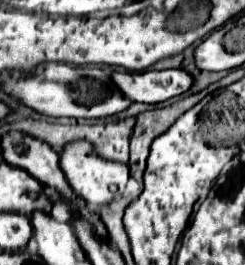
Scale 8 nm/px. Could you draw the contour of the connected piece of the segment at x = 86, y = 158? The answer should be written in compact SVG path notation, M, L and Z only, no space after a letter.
M72 140L72 142L68 142L60 152L60 168L62 168L64 176L68 178L70 188L76 194L80 198L84 198L84 202L98 204L98 206L108 204L114 198L122 196L122 192L126 188L126 182L130 178L130 170L128 170L126 164L120 164L120 162L106 160L106 158L98 156L94 146L88 140Z

